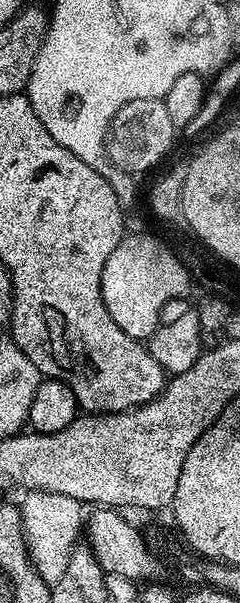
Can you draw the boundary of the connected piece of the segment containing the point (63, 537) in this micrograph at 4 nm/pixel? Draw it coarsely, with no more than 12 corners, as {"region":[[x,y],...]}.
{"region":[[29,491],[20,503],[30,560],[53,586],[84,527],[74,497]]}

